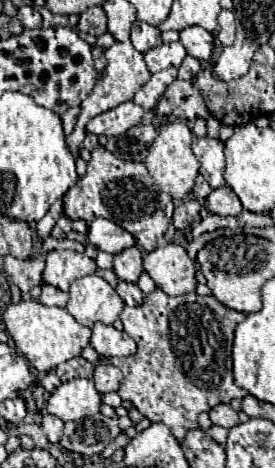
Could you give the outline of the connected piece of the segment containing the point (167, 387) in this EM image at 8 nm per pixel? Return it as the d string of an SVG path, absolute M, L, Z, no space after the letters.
M159 288L141 306L125 306L121 322L125 332L137 342L137 354L109 360L109 364L121 368L125 374L119 396L131 400L151 422L163 422L183 442L185 434L197 428L199 412L209 412L215 404L243 399L248 394L235 386L231 370L233 332L245 318L245 312L231 310L213 296L191 292L169 302L169 296Z

